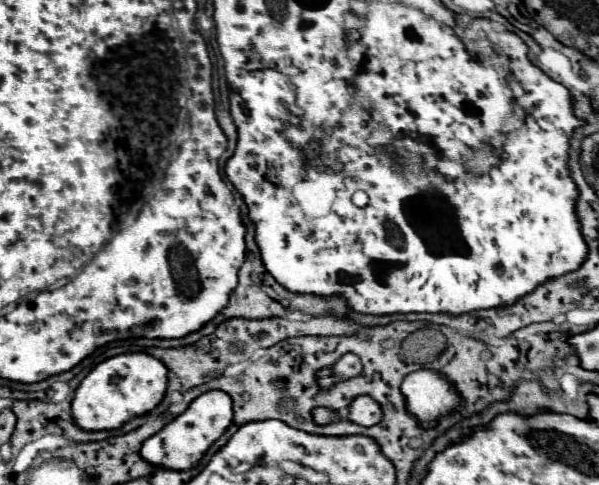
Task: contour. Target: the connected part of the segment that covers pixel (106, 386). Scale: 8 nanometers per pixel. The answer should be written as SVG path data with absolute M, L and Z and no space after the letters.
M128 352L100 362L78 386L72 400L74 422L82 430L114 430L134 416L154 410L168 386L168 368L144 352Z

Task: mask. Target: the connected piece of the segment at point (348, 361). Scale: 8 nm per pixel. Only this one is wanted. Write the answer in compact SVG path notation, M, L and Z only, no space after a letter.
M344 354L334 366L332 366L332 380L344 380L354 378L362 372L362 362L356 354Z

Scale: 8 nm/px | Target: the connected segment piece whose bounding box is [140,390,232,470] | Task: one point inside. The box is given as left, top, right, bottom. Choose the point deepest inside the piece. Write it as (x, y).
(180, 445)

